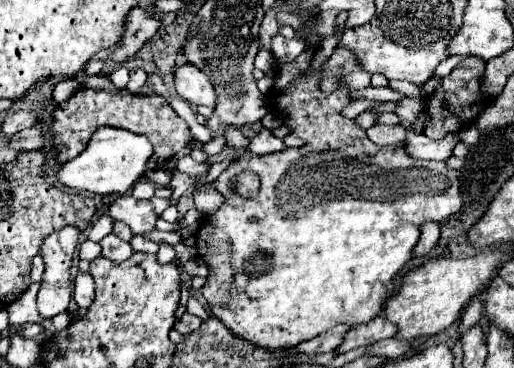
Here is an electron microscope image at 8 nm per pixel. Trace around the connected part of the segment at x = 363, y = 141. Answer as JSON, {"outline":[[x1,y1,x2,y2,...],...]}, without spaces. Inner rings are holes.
{"outline":[[306,35,306,49,290,63,278,63,276,75,274,75,274,95,276,95,276,103,274,107,278,109,282,123,290,129,292,137,300,137,304,139,302,147,288,147,280,153,270,153,270,155,244,155,238,161,234,161,212,185,214,189,218,189,224,195,224,205,210,215,204,223,202,229,198,229,196,233,196,249,202,255,202,259,208,263,208,267,214,271,206,285,202,287,202,293,206,297,206,301,210,303,210,309,214,313,214,317,218,317,236,337,242,337,258,347,264,349,290,349,296,347,298,343,312,339,324,331,328,331,330,327,338,325,338,323,348,323,348,325,362,325,368,323,370,319,378,317,384,309,386,299,390,297,390,289,388,285,392,285,392,279,398,275,398,271,410,261,412,257,412,249,418,243,420,237,420,227,428,221,434,223,442,223,446,221,450,215,458,213,462,207,462,199,460,199,460,171,456,169,448,169,446,161,426,161,426,159,416,159,408,153,406,147,378,147,374,145,368,137,366,131,354,121,354,119,346,119,342,115,342,109,352,101,348,87,344,87,344,83,340,83,336,87,336,91,326,93,320,87,320,79,324,73,324,63,320,67,312,67,314,57,320,51,320,37,318,35],[242,171,254,171,260,177,260,191,258,197,254,199,246,199,242,195,238,195,234,191,234,177]]}

